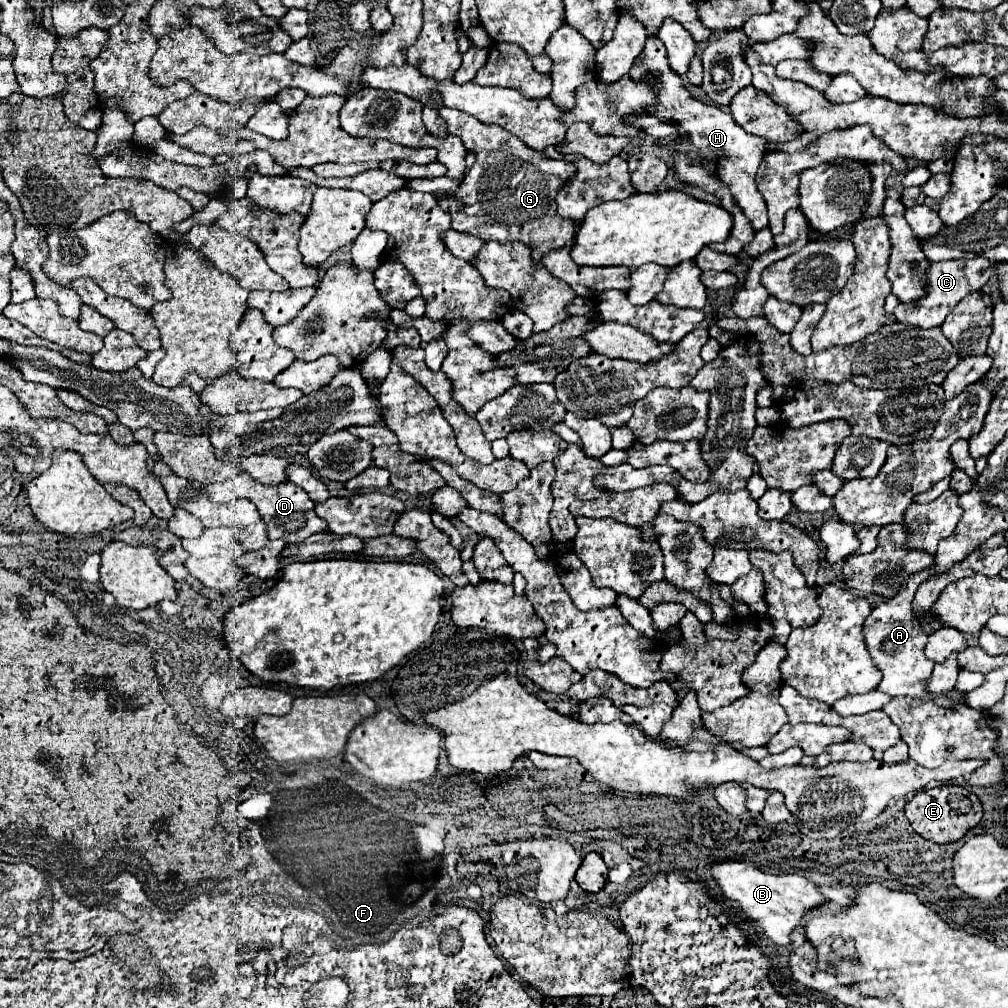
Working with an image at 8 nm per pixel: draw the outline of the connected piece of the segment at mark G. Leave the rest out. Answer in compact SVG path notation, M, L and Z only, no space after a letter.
M436 98L436 102L434 108L446 120L448 132L458 136L468 150L476 152L476 162L456 192L434 192L436 200L456 198L464 204L460 212L450 212L452 228L474 234L484 242L528 242L536 256L554 248L570 246L574 240L574 222L558 216L556 194L576 176L576 166L566 160L546 158L544 154L524 146L516 136L494 130L494 126L484 126L470 114L448 110L442 106L440 98Z

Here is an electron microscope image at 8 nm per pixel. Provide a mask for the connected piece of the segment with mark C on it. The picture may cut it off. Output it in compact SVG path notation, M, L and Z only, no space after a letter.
M976 256L972 260L950 260L950 262L934 262L934 264L930 264L930 268L926 270L926 296L920 298L918 302L896 306L894 314L896 314L898 322L912 324L912 326L918 326L918 328L942 326L946 316L954 310L954 306L964 296L980 292L986 286L986 282L992 276L990 266L992 266L992 262L988 258L982 258L982 256Z

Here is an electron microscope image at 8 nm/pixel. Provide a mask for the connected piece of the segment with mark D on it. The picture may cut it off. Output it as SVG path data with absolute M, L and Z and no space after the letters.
M238 472L232 478L224 480L224 482L214 482L206 486L208 496L212 502L216 504L226 504L226 494L234 494L234 498L246 498L250 502L254 502L258 506L258 512L262 516L262 520L268 526L268 536L270 540L284 540L288 542L302 542L304 538L326 530L324 520L316 516L314 508L306 510L306 494L300 486L296 484L284 484L284 486L264 486L260 482L256 482L254 478L250 478L250 474Z

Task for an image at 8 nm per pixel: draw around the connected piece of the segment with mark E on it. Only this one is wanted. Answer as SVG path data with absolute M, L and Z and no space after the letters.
M938 786L932 790L920 790L904 808L912 828L926 840L936 844L948 844L960 840L982 818L982 804L978 796L962 786Z

